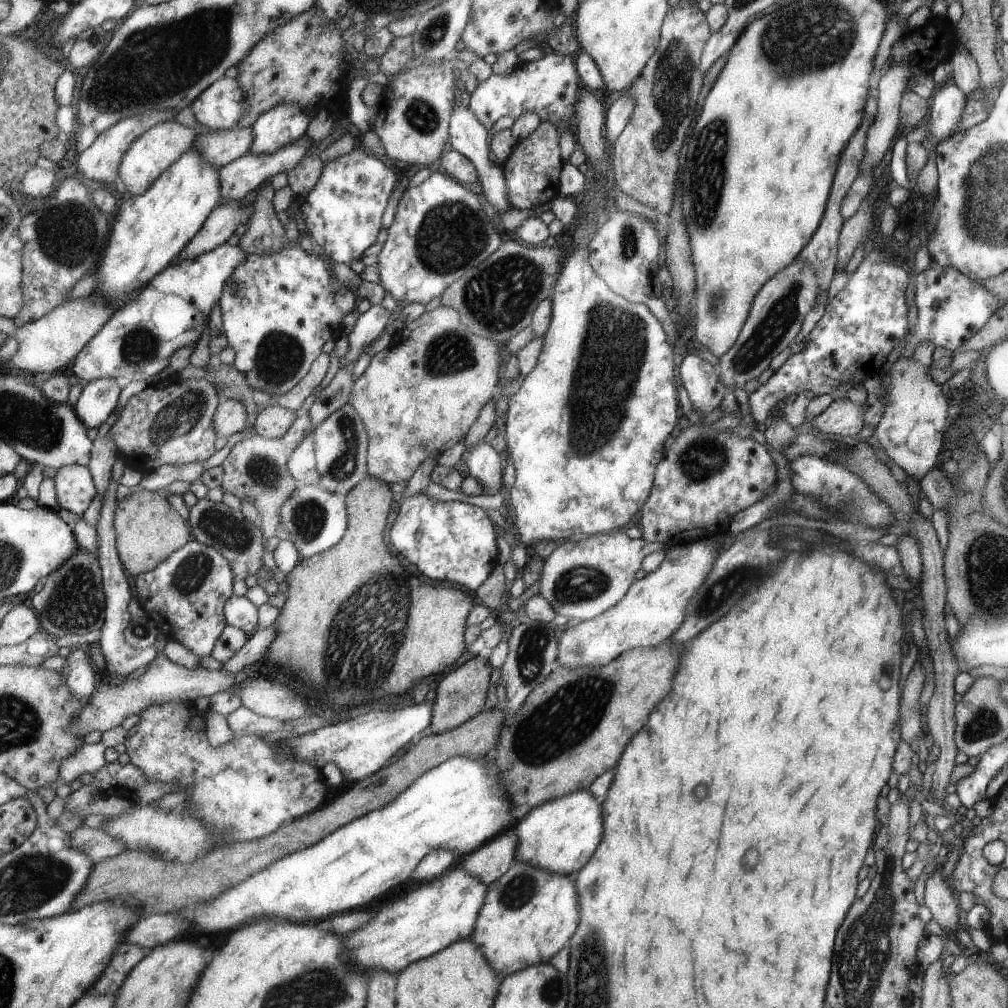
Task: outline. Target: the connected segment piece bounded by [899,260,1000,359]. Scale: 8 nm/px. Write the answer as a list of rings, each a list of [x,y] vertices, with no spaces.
[[[932,260],[930,266],[914,278],[913,286],[916,287],[914,300],[917,304],[918,321],[914,336],[899,359],[912,356],[915,346],[922,341],[930,341],[935,347],[956,352],[965,340],[971,339],[979,332],[1000,304],[999,298],[986,291],[976,280],[970,280],[954,267],[943,267]]]

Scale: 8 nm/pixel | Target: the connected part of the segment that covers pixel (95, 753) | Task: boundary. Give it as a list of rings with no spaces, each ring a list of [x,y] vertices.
[[[104,743],[84,744],[76,754],[62,763],[62,778],[69,784],[78,780],[86,772],[96,774],[108,764],[106,752],[108,752],[108,747]]]

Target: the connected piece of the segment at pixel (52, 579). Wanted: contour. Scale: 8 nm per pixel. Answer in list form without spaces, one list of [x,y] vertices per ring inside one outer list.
[[[78,549],[62,566],[47,576],[47,583],[39,593],[33,593],[34,610],[41,616],[43,630],[55,637],[68,634],[90,634],[103,630],[106,624],[107,592],[101,558],[88,549]]]

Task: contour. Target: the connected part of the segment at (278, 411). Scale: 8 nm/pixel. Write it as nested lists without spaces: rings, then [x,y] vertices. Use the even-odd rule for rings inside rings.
[[[268,405],[256,418],[254,432],[266,439],[280,438],[292,426],[299,414],[278,405]]]

